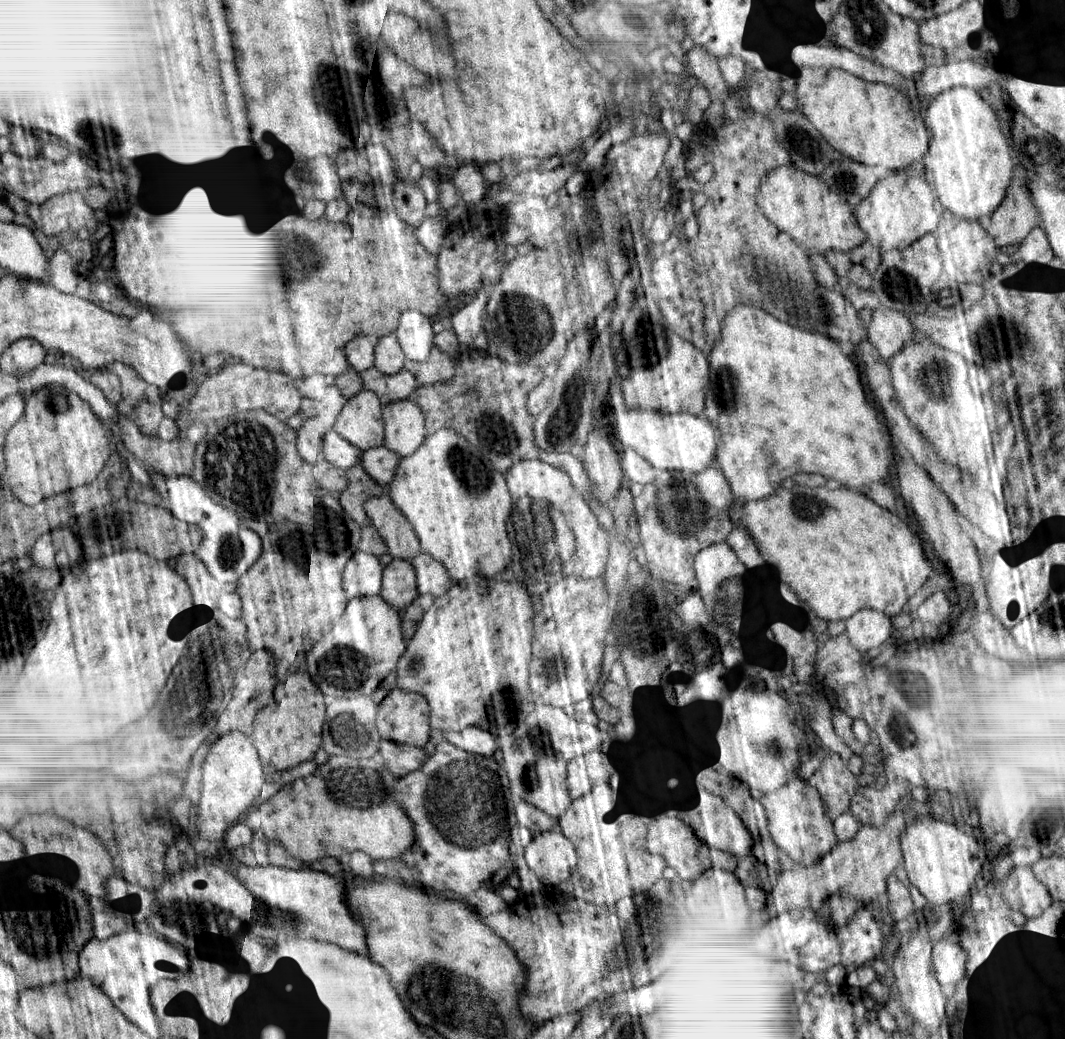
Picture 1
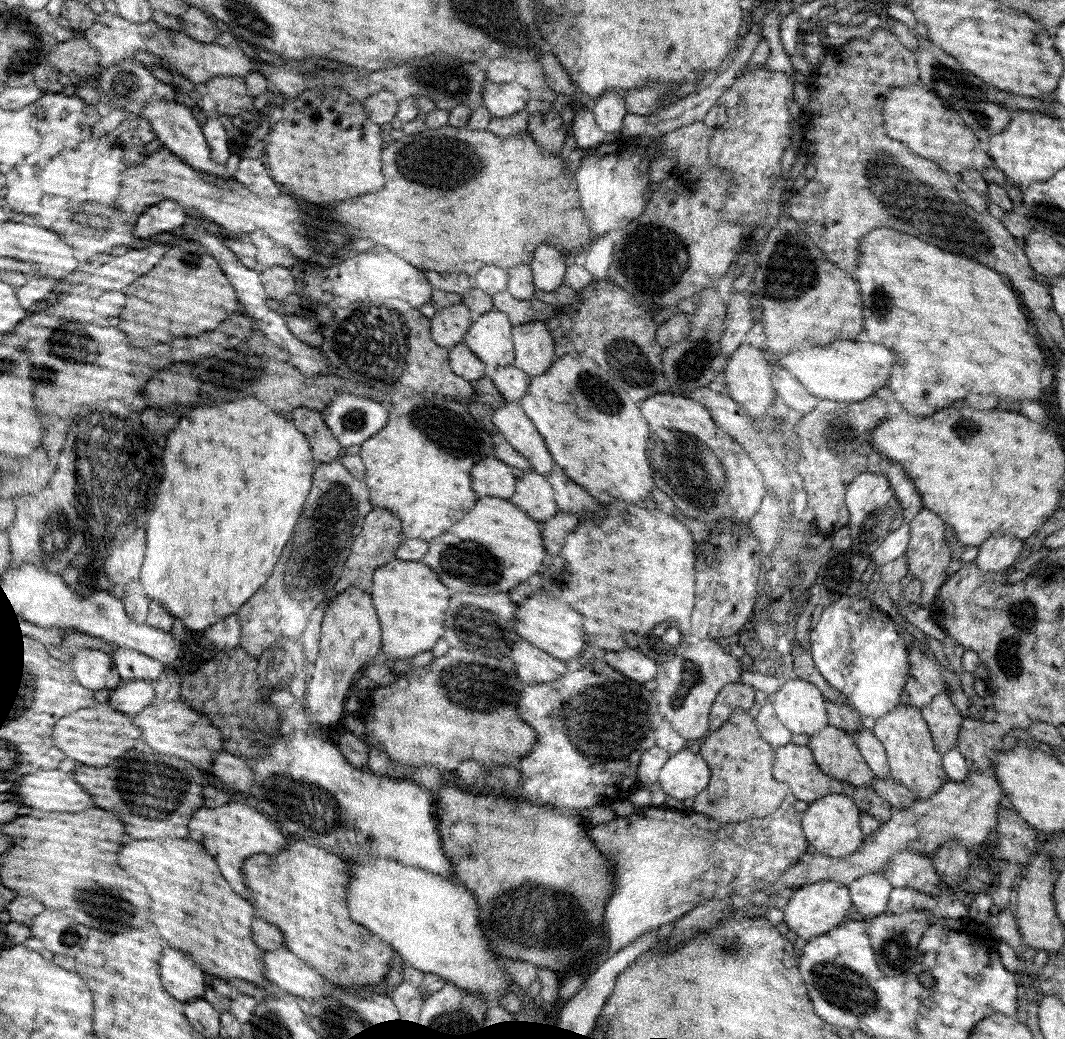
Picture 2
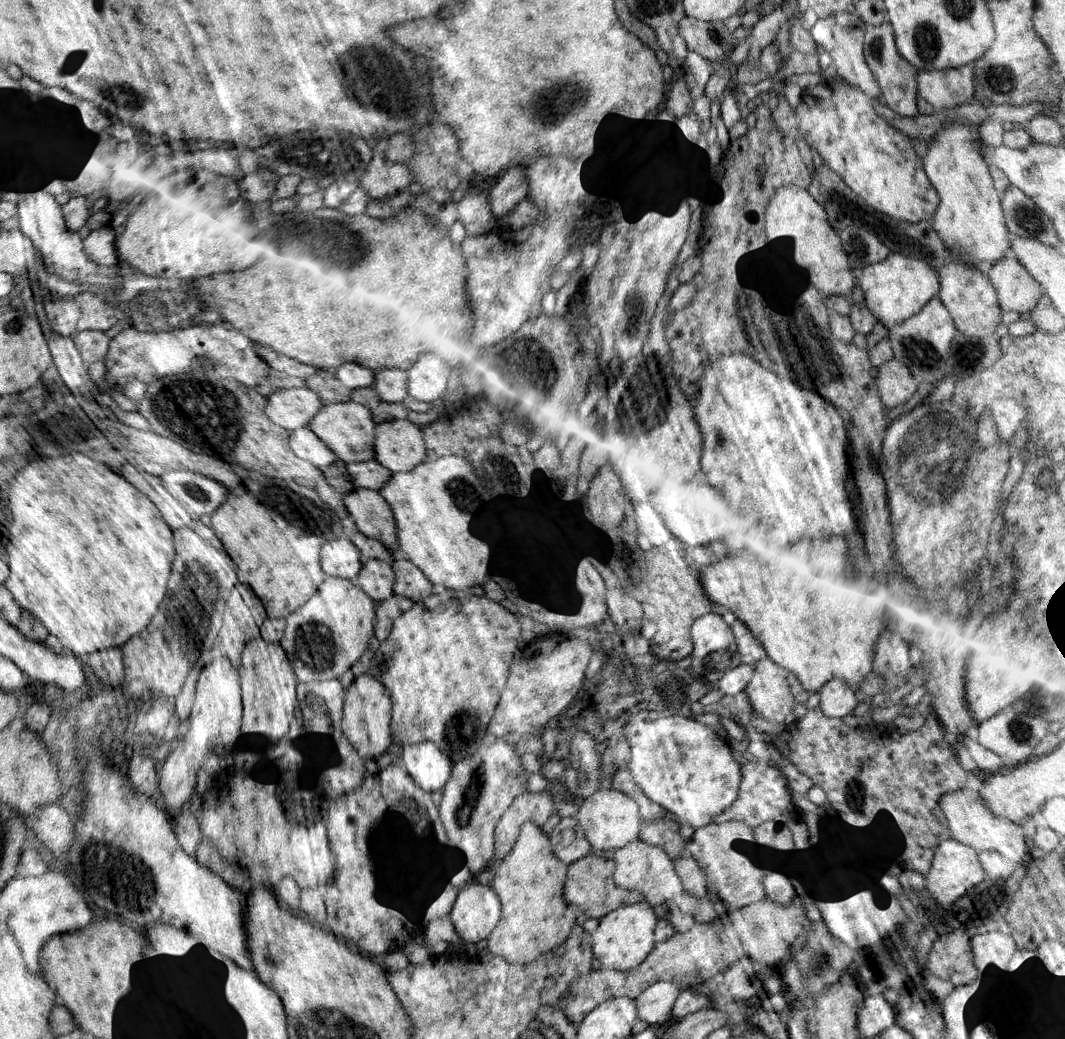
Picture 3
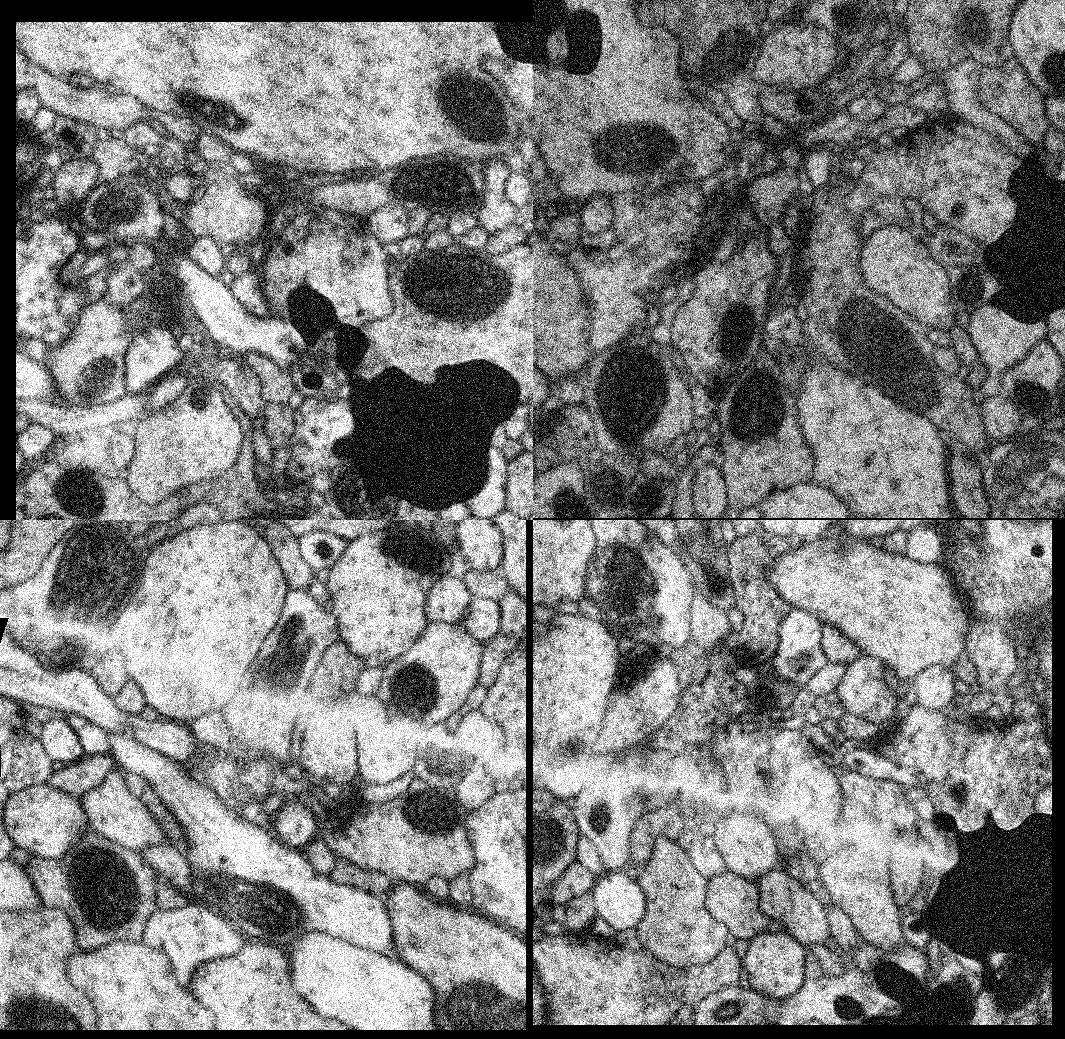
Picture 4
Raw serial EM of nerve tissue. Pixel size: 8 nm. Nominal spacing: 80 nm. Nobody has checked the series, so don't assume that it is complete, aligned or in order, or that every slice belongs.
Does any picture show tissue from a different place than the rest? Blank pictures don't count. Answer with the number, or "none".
none

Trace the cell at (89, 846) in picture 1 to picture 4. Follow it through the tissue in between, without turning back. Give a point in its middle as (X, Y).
(113, 811)

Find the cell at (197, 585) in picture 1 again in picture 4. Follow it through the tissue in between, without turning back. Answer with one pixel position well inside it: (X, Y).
(298, 574)

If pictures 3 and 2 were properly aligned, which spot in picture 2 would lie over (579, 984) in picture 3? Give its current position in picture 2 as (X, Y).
(790, 858)

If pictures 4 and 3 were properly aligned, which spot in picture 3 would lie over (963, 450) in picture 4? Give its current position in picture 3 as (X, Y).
(858, 425)

